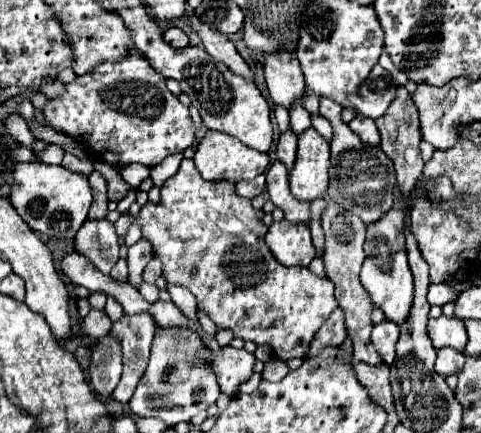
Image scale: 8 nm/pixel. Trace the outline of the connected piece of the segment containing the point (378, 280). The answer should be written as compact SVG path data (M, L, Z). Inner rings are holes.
M395 201L395 211L391 211L387 219L379 219L379 223L367 227L367 257L361 269L361 283L369 291L373 303L385 313L389 321L393 321L399 327L407 323L413 307L413 275L407 263L403 225L405 211L401 203Z

